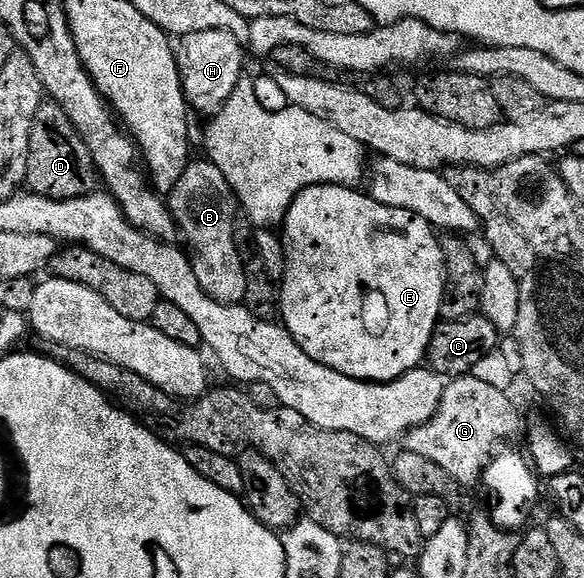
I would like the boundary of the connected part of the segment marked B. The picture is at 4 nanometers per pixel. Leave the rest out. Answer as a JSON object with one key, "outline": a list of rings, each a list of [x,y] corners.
{"outline":[[[206,158],[192,159],[181,178],[177,178],[177,186],[173,186],[169,194],[169,207],[182,239],[191,243],[189,252],[204,290],[222,304],[243,304],[249,296],[246,288],[245,256],[239,253],[239,244],[235,241],[235,215],[240,215],[241,205],[235,198],[235,191],[229,186],[227,176],[221,174],[221,170],[217,170],[217,166]]]}

